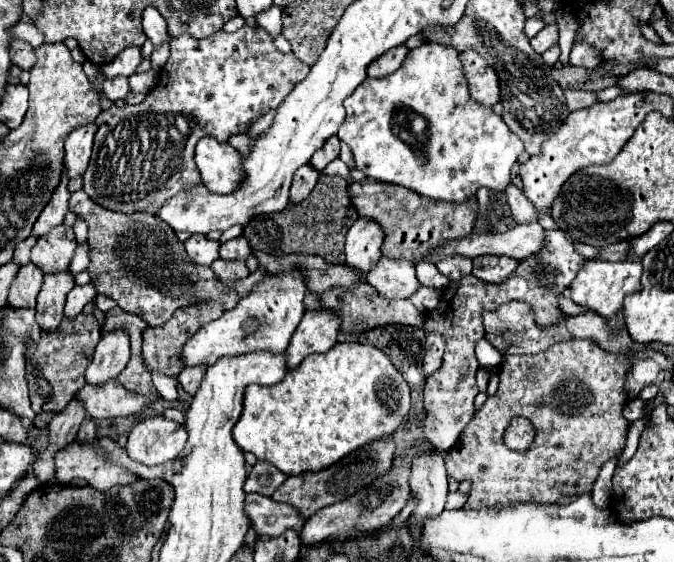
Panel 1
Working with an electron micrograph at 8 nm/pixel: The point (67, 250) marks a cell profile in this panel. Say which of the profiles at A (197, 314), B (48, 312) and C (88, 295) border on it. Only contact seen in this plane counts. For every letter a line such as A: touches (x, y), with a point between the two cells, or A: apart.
A: apart
B: touches (56, 271)
C: apart

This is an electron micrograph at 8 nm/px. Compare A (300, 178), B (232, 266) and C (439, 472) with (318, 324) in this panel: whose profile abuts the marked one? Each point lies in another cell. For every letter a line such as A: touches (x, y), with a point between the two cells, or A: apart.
A: apart
B: apart
C: apart

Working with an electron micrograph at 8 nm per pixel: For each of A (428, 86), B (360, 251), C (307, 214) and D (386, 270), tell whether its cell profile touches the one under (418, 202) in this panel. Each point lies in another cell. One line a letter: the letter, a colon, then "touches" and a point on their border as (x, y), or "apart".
A: touches (419, 193)
B: touches (379, 225)
C: touches (352, 201)
D: touches (399, 258)

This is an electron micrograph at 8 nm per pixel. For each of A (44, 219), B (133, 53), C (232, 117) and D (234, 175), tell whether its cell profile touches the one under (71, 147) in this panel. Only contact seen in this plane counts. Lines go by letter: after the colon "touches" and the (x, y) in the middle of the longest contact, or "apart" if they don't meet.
A: touches (67, 172)
B: apart
C: touches (92, 146)
D: apart

